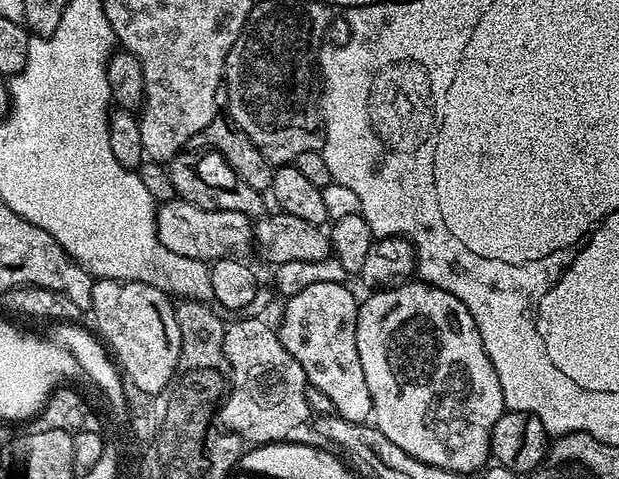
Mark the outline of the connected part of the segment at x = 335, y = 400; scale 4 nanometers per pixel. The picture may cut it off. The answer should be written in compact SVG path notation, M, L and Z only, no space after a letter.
M315 283L310 287L305 287L304 291L300 291L298 295L292 295L285 298L286 306L282 309L282 322L276 325L276 332L280 343L284 343L284 351L288 351L288 355L292 355L292 359L296 359L296 363L300 363L300 367L304 367L304 375L307 382L312 387L316 387L320 391L324 391L324 395L328 395L328 399L332 399L332 407L334 413L339 417L348 419L349 421L365 421L371 420L374 408L372 407L372 395L368 395L368 383L364 379L364 367L360 367L360 351L356 351L356 319L358 318L359 298L354 298L354 293L349 289L349 284L334 283Z

